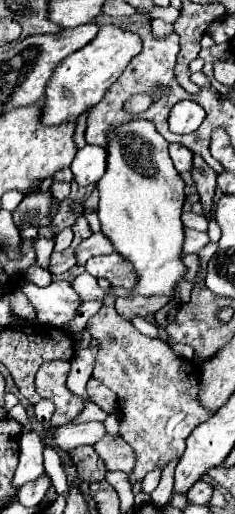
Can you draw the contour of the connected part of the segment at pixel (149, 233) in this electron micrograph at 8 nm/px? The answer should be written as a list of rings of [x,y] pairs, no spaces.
[[[132,119],[112,131],[108,135],[108,143],[106,175],[98,181],[100,231],[112,241],[116,251],[134,265],[136,283],[130,289],[118,285],[102,289],[90,273],[82,273],[72,281],[72,287],[78,291],[78,295],[82,295],[84,301],[104,301],[108,291],[114,291],[118,297],[144,295],[174,299],[188,271],[182,261],[182,207],[186,193],[184,181],[168,155],[168,141],[160,137],[160,133],[154,129],[154,123],[146,119]]]

